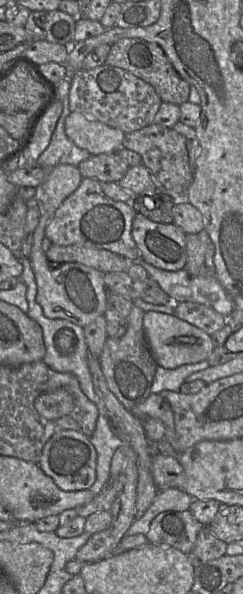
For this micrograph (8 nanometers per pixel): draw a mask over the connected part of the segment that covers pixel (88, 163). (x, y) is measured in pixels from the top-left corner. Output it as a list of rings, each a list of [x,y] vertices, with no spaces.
[[[118,153],[92,155],[78,165],[83,178],[94,178],[100,182],[118,182],[129,166],[119,157]]]

